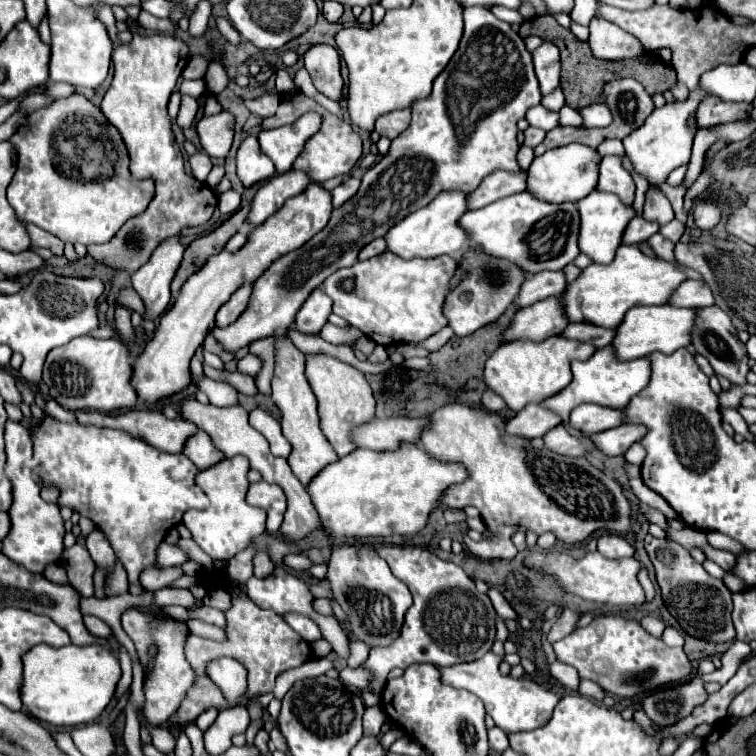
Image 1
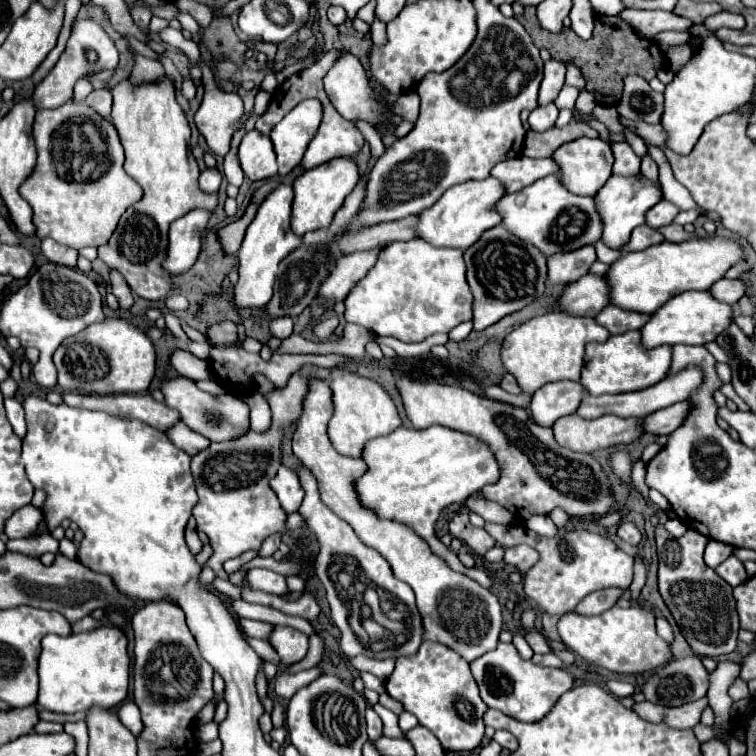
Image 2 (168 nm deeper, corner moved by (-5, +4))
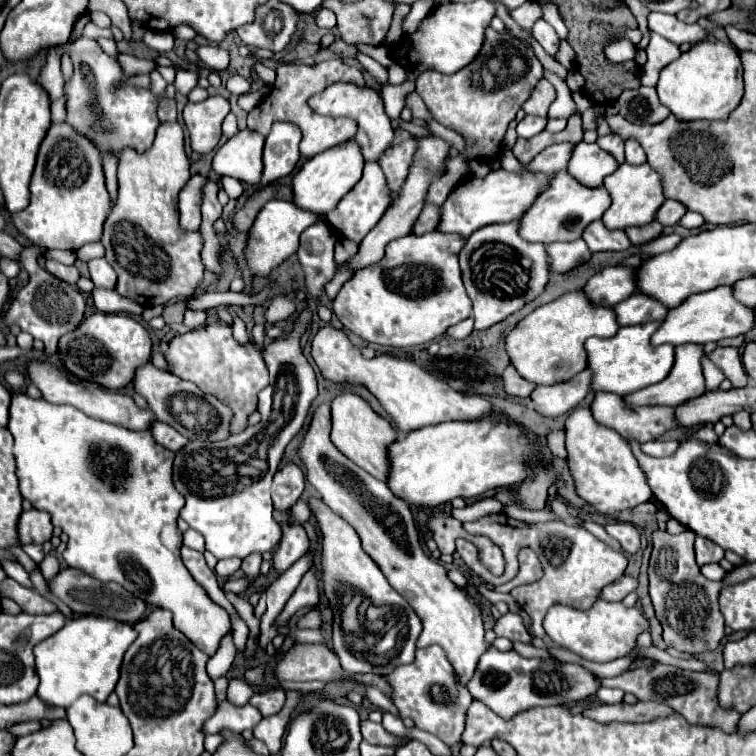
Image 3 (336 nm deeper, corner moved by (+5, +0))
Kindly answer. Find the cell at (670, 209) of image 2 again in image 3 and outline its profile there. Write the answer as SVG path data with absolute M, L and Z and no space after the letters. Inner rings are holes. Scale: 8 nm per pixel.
M665 200L665 204L657 212L657 220L663 226L675 226L675 224L679 224L679 220L683 218L685 212L687 212L687 206L685 204L681 204L677 200Z

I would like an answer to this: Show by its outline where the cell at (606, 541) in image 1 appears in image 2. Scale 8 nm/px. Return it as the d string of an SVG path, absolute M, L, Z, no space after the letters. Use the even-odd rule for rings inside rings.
M623 522L623 524L619 524L619 528L617 528L617 536L619 536L621 540L633 544L633 546L637 546L637 544L641 542L641 532L639 532L637 526L631 524L631 522Z

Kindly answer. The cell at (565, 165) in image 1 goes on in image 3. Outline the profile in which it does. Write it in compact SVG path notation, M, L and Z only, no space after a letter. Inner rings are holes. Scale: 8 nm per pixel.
M579 142L573 150L573 160L569 162L567 172L581 180L581 184L595 188L601 186L605 176L613 174L617 166L619 162L597 144Z

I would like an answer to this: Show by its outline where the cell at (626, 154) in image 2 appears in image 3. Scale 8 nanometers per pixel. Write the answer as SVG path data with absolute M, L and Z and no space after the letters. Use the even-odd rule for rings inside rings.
M611 132L611 134L607 134L607 136L599 136L599 138L597 138L597 144L599 144L603 150L611 152L619 162L625 162L625 156L623 156L623 138L621 138L619 134Z

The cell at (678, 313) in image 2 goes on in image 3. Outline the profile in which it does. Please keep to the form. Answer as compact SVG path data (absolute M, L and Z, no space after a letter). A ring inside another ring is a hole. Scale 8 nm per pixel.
M721 286L721 288L713 288L709 292L693 294L693 296L689 296L689 300L685 300L677 308L673 308L669 312L669 316L663 320L661 328L653 334L651 344L659 346L659 344L669 342L673 346L679 346L679 344L687 344L687 342L695 342L695 344L717 342L723 338L735 338L735 336L747 334L753 328L753 322L755 322L755 310L741 304L733 296L731 286Z

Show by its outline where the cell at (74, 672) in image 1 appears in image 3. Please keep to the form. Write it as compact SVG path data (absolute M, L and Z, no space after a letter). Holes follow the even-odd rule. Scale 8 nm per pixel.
M75 616L53 634L51 638L35 646L35 664L41 678L37 694L53 706L67 708L81 694L95 696L95 700L105 702L115 690L119 680L119 668L125 650L135 642L137 630L127 622L117 622L103 616Z

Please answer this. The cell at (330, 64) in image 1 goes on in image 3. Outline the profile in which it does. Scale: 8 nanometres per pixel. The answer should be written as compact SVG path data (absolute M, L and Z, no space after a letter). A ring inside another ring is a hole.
M331 84L321 94L311 96L309 106L313 108L313 112L323 114L323 116L353 116L353 120L357 120L357 124L359 124L355 140L359 142L365 160L377 162L381 158L381 154L387 148L391 148L393 126L391 126L389 116L383 110L383 100L375 90L371 90L371 88L355 88L355 84Z

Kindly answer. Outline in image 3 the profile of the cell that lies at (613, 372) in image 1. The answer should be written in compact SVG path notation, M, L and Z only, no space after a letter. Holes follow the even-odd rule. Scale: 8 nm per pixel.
M643 322L635 326L623 326L611 338L589 338L585 342L585 348L589 354L589 368L593 370L593 384L591 384L593 392L603 390L627 396L667 378L675 362L675 346L673 344L651 346L651 334L659 326L661 322Z

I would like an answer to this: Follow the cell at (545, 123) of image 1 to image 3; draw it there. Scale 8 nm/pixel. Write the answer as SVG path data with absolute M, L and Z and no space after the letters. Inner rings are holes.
M525 116L519 124L517 124L517 134L521 138L531 138L539 132L543 132L547 124L547 118L541 118L541 116Z

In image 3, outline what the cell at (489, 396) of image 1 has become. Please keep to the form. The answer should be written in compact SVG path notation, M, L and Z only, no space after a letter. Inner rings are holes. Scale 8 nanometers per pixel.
M507 366L505 372L503 372L503 384L505 384L505 392L511 394L511 396L521 396L521 398L527 398L535 384L531 384L529 380L521 378L519 372L513 368L513 366Z

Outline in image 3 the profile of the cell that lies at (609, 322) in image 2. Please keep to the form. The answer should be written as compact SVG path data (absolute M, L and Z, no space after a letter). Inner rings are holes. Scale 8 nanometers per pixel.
M635 292L633 296L629 296L621 304L617 304L615 312L617 312L621 326L633 326L633 324L649 322L649 320L663 320L667 316L669 308L653 296Z

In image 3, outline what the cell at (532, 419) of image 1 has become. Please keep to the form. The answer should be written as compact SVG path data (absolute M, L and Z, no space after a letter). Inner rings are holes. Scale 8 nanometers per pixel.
M587 368L567 382L537 386L531 394L531 400L535 402L535 410L545 416L561 416L565 412L571 412L589 394L591 378L593 372Z

